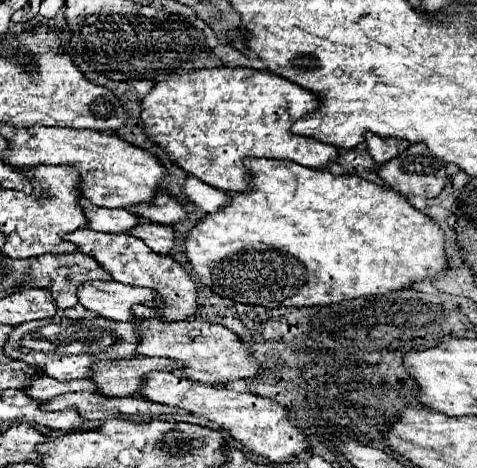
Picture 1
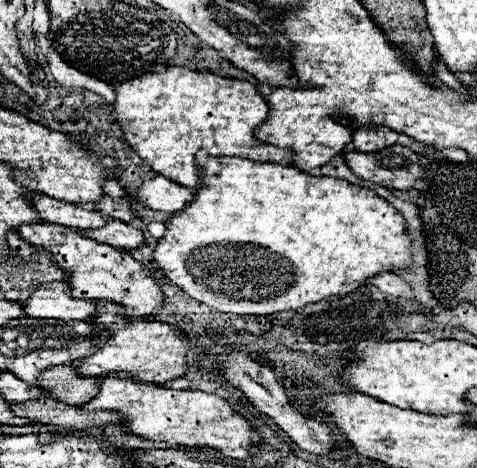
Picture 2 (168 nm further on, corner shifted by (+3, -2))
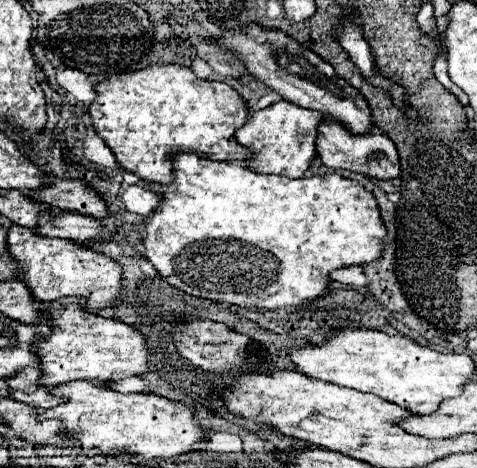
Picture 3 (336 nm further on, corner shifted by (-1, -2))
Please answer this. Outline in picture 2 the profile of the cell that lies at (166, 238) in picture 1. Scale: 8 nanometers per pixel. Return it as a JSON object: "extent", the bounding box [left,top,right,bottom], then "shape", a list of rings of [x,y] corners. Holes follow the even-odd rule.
{"extent":[82,220,146,250],"shape":[[[108,220],[108,226],[98,228],[98,230],[88,230],[82,234],[98,242],[122,248],[122,250],[136,250],[136,248],[146,246],[144,232],[136,228],[134,224],[124,224],[120,220]]]}

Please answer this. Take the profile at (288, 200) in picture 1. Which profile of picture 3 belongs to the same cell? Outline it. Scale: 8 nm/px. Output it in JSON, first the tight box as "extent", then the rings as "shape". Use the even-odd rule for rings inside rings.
{"extent":[142,152,386,308],"shape":[[[180,152],[172,158],[172,166],[174,166],[174,180],[166,186],[160,188],[160,204],[156,208],[156,212],[152,212],[152,216],[148,216],[144,230],[146,230],[146,238],[142,240],[146,252],[146,260],[158,270],[158,274],[174,288],[180,288],[186,294],[198,296],[198,298],[208,298],[208,300],[218,300],[218,302],[228,302],[228,304],[236,304],[242,308],[280,308],[280,306],[298,306],[304,300],[314,300],[318,296],[322,296],[322,292],[326,292],[328,284],[330,284],[330,272],[336,268],[344,268],[344,266],[360,266],[366,262],[374,262],[382,256],[382,248],[384,248],[384,234],[386,228],[382,224],[378,206],[376,206],[376,198],[364,190],[362,184],[358,184],[356,180],[348,180],[342,178],[338,174],[322,174],[322,176],[310,176],[310,178],[300,178],[300,180],[292,180],[292,178],[284,178],[284,176],[272,176],[272,174],[258,174],[252,172],[250,168],[244,166],[236,166],[232,162],[212,162],[208,158],[200,158],[196,154],[188,154],[188,152]]]}

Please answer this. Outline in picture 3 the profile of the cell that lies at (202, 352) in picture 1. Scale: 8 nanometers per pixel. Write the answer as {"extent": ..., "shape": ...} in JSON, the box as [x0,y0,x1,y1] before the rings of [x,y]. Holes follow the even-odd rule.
{"extent":[32,302,150,388],"shape":[[[76,302],[50,310],[46,316],[50,318],[52,326],[50,338],[32,342],[32,350],[40,360],[40,386],[52,388],[72,380],[108,382],[146,372],[150,350],[146,338],[132,326],[92,314],[80,308]]]}

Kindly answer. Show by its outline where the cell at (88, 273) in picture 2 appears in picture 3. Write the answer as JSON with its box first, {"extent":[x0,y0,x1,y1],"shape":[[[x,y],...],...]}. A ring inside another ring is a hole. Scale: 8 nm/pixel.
{"extent":[6,224,120,312],"shape":[[[16,224],[8,230],[6,244],[10,256],[20,264],[20,280],[40,302],[52,302],[64,296],[72,296],[82,300],[82,308],[96,312],[100,308],[112,306],[112,298],[120,298],[120,266],[98,252],[82,248],[72,240],[38,236],[32,230]]]}

